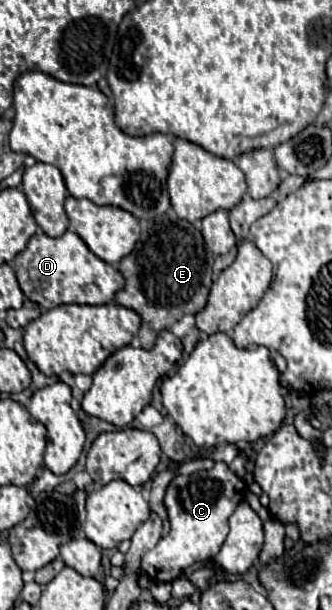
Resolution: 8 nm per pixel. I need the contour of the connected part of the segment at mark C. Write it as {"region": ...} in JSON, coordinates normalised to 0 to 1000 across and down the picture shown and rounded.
{"region":[[[651,757],[633,770],[596,770],[566,780],[524,780],[500,800],[494,830],[512,852],[512,872],[434,908],[428,934],[458,954],[518,954],[554,931],[584,921],[614,921],[645,911],[687,879],[687,849],[705,833],[735,820],[741,793],[717,784],[687,761]]]}

